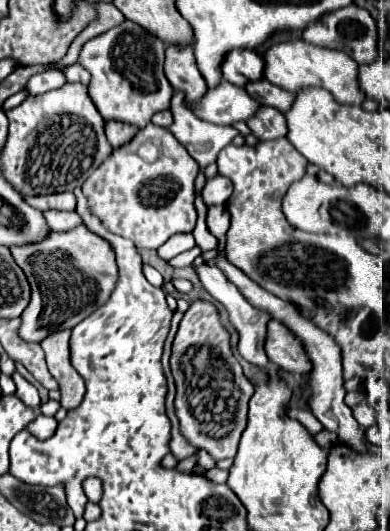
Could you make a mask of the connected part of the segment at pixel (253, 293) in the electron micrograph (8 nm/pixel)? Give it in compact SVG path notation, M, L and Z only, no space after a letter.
M219 255L215 261L215 265L221 265L221 269L225 269L225 273L229 273L229 279L241 289L241 293L245 293L245 297L249 297L249 301L253 301L253 305L257 305L259 309L265 309L271 313L273 319L281 321L283 325L287 325L299 339L301 343L305 345L309 357L311 357L311 363L313 363L313 371L311 371L311 379L309 379L309 407L313 411L313 415L323 423L323 427L327 431L335 431L343 443L351 445L353 449L357 451L367 451L365 443L363 443L363 429L359 427L359 423L355 421L353 417L353 411L349 405L345 405L343 397L345 397L345 387L343 387L343 375L341 375L341 353L339 353L339 345L333 341L333 337L329 337L325 331L317 329L311 321L305 321L297 309L293 309L293 305L289 305L287 301L281 301L277 297L273 297L271 293L267 293L265 289L261 289L255 281L251 281L243 271L239 271L235 265L231 265L223 255Z

